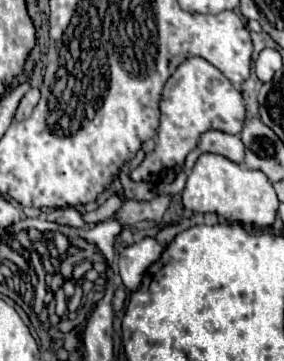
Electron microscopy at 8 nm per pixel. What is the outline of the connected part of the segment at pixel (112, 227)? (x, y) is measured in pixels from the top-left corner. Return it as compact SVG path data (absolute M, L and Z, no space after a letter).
M110 218L106 222L96 224L94 228L84 230L82 238L86 238L86 242L94 242L94 246L98 246L98 252L106 258L106 262L110 262L110 258L114 258L114 242L120 230L120 222L116 218Z

